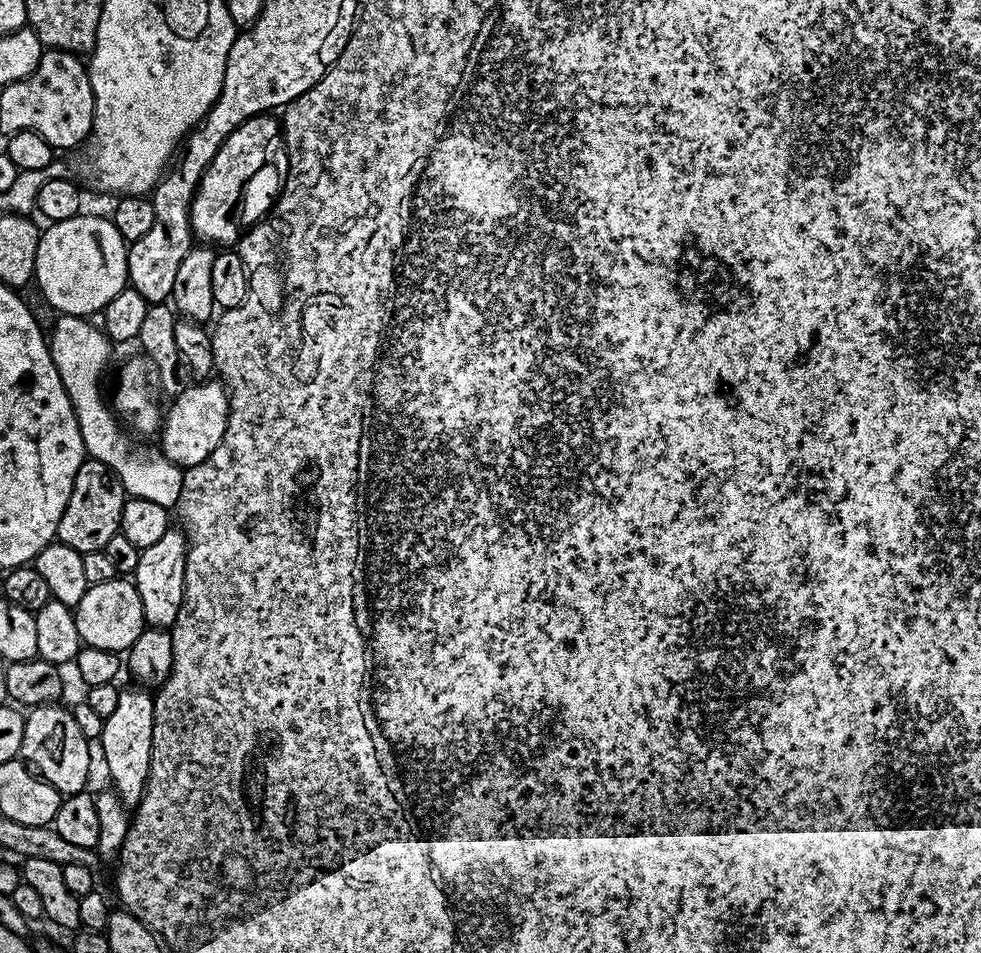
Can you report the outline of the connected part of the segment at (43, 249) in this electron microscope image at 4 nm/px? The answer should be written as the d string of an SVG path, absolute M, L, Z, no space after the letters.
M87 214L66 218L57 224L49 223L47 227L41 231L36 255L34 284L40 287L37 288L39 295L44 296L57 313L65 316L92 318L95 312L96 315L103 313L104 307L128 284L128 244L124 236L111 219Z

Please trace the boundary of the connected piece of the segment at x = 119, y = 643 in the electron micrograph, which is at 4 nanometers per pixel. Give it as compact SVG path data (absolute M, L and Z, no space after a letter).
M128 578L93 584L82 594L82 602L74 609L78 634L89 648L127 653L139 634L146 628L142 614L142 598L138 598L135 583Z

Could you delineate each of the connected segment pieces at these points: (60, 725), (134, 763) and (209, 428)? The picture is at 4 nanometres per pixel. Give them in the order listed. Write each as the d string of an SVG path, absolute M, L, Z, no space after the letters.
M49 702L31 707L24 719L19 759L36 777L54 786L62 796L85 791L92 764L91 743L82 734L72 712Z
M140 686L133 687L125 687L121 691L114 714L104 717L104 729L98 741L98 747L104 751L104 764L108 767L108 776L112 779L111 787L128 810L135 809L144 797L154 734L153 693L143 692L145 689Z
M209 378L193 383L193 388L185 387L175 397L172 405L167 405L166 415L158 433L159 451L170 462L185 470L201 464L222 442L228 425L228 390L219 379Z

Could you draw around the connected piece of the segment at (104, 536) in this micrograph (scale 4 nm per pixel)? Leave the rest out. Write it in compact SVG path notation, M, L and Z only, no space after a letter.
M91 458L85 459L74 478L66 510L62 510L56 540L82 553L103 552L106 542L110 542L110 538L119 533L125 499L124 487L117 476L102 462Z

